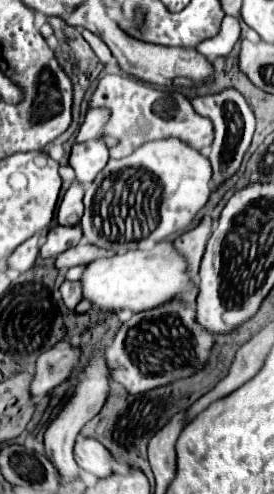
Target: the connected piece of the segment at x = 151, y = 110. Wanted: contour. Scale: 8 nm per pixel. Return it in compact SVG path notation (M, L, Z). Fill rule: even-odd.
M121 74L103 76L89 100L89 108L109 110L109 120L103 126L103 132L105 136L117 140L117 144L109 150L111 158L123 158L131 154L135 148L139 148L139 144L145 144L149 140L159 140L159 138L171 138L171 136L191 144L197 150L209 148L213 142L211 120L199 116L193 110L191 102L181 92L169 88L151 88L131 76L121 76ZM163 114L167 118L163 118Z

